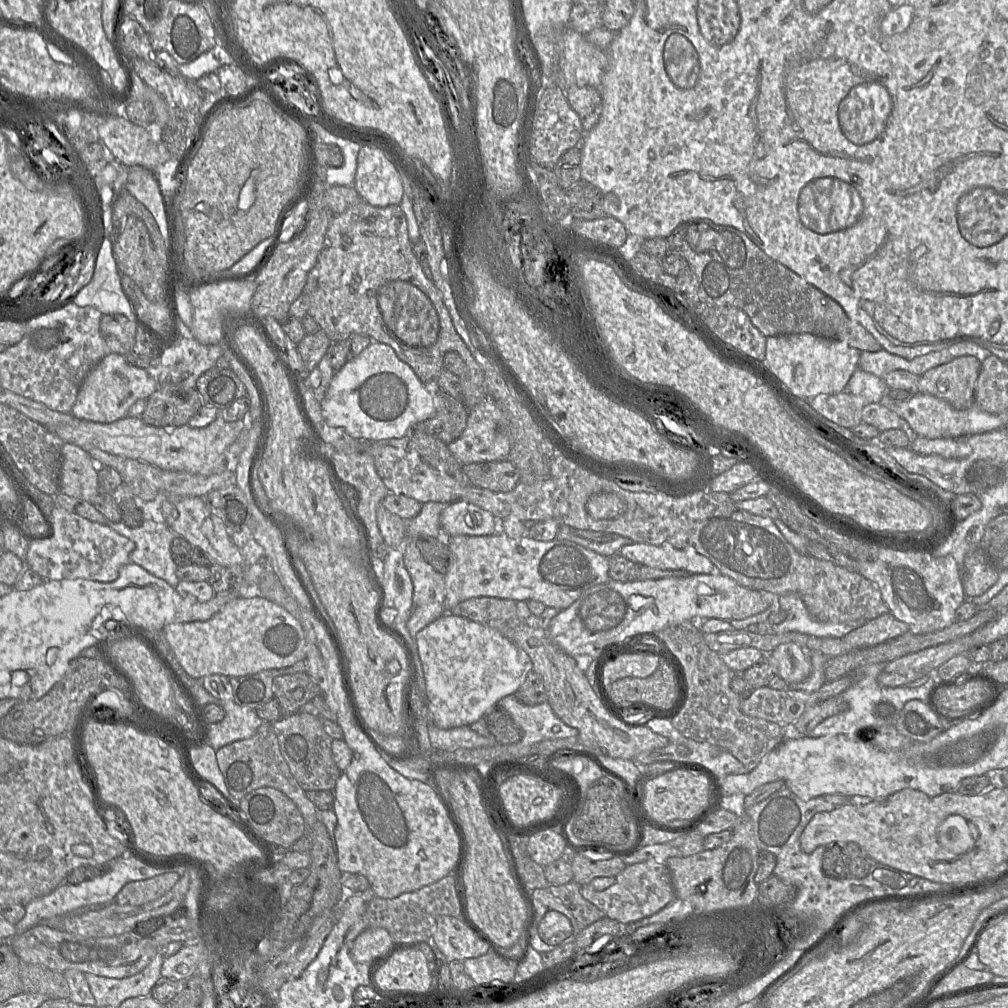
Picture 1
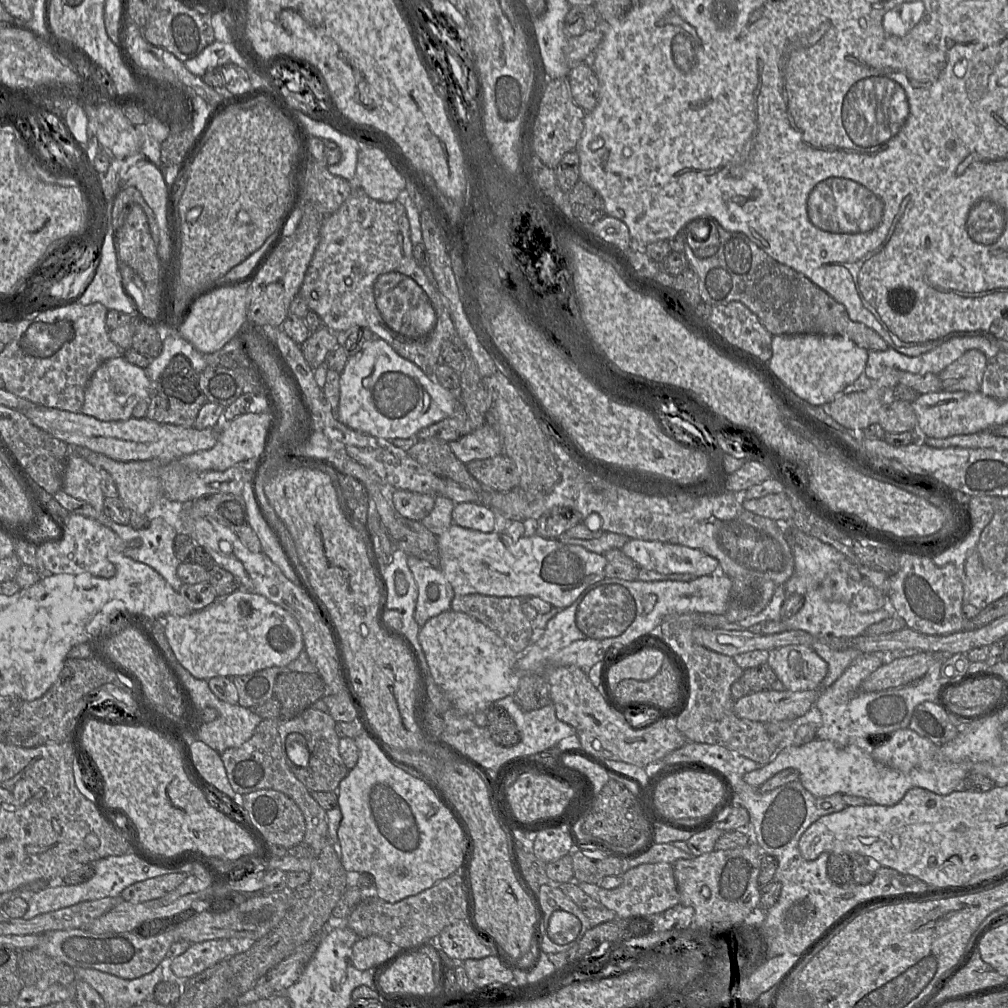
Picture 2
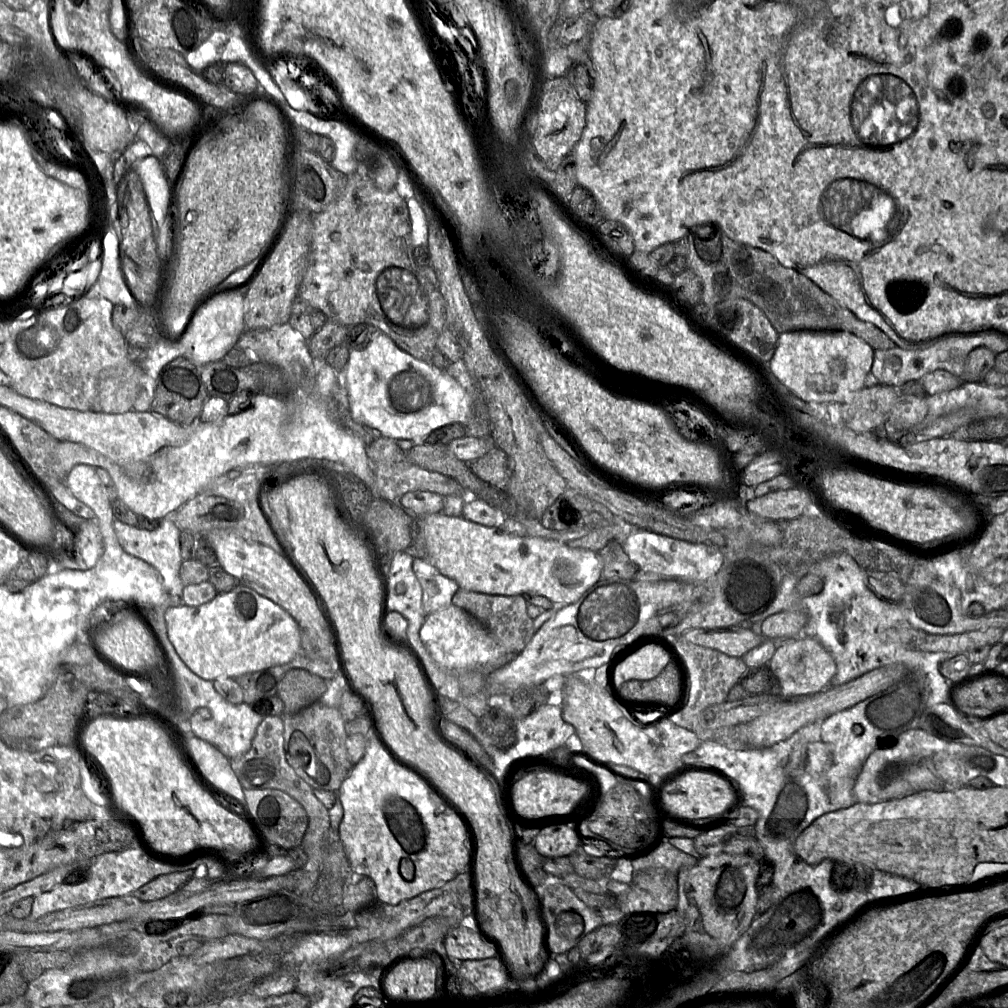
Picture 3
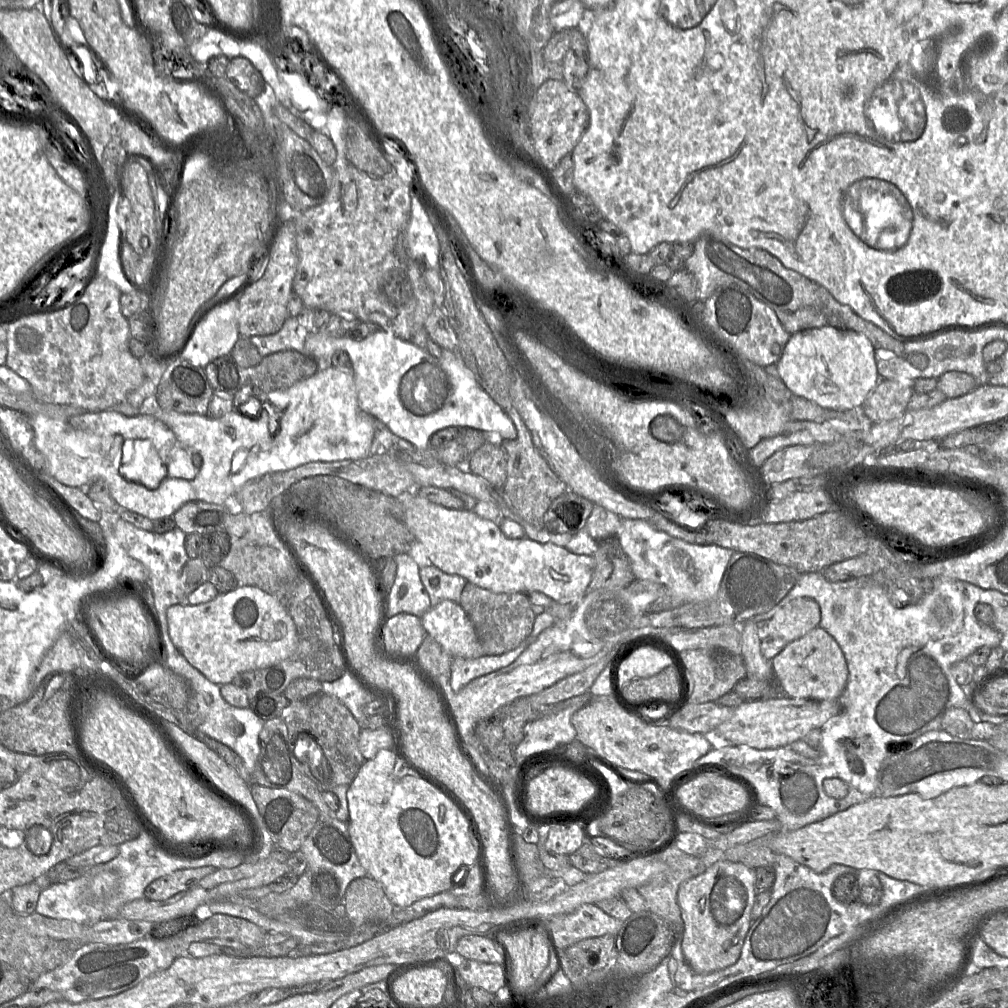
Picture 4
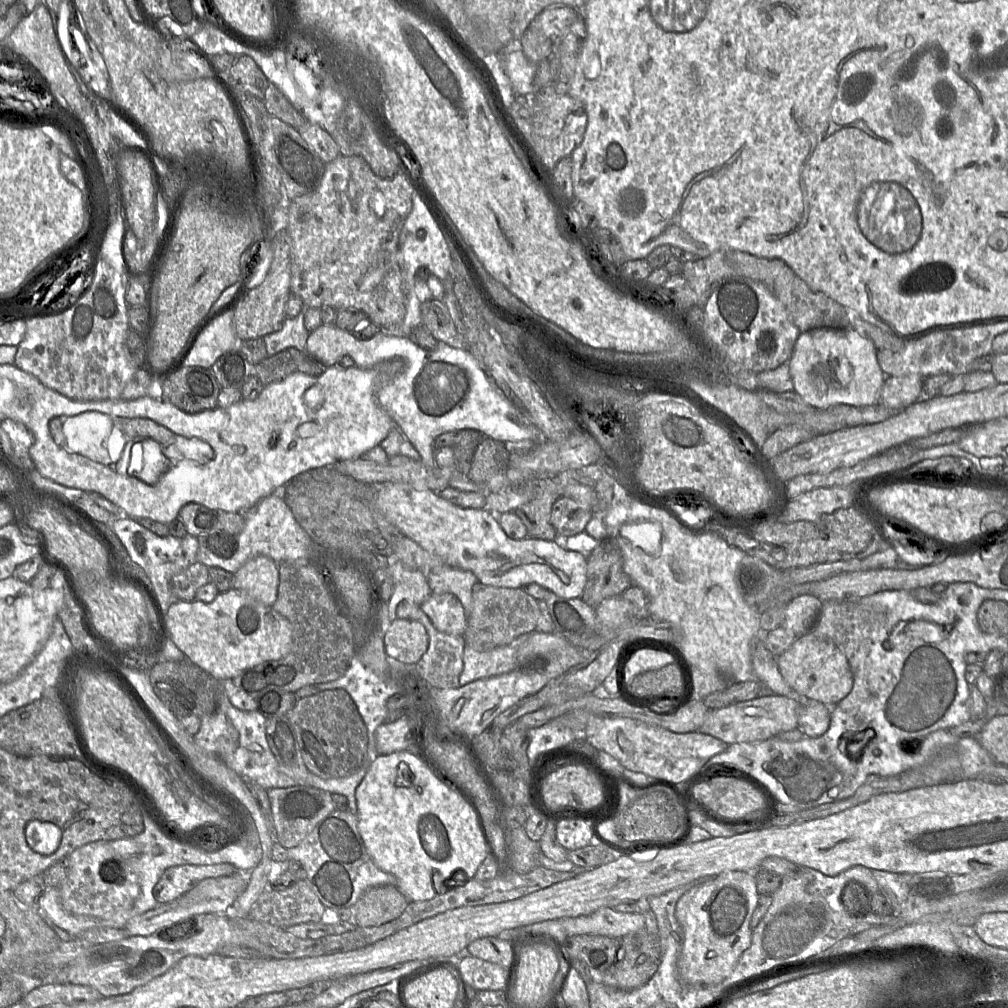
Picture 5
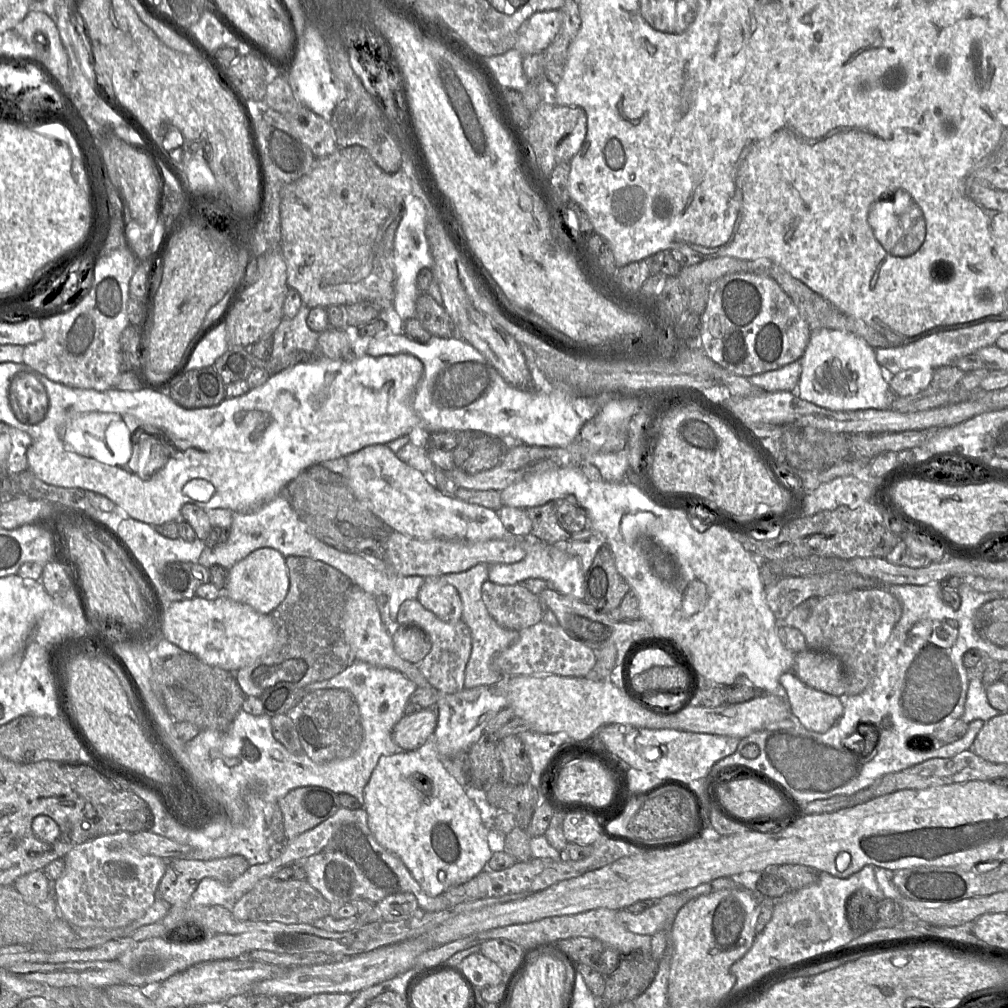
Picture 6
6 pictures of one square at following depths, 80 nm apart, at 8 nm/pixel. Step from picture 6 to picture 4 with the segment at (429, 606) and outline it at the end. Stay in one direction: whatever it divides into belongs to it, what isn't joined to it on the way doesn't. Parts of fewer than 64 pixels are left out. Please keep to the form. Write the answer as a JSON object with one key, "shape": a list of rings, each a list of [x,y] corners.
{"shape":[[[443,600],[425,612],[421,622],[426,634],[436,640],[451,656],[484,656],[474,627],[459,603]]]}

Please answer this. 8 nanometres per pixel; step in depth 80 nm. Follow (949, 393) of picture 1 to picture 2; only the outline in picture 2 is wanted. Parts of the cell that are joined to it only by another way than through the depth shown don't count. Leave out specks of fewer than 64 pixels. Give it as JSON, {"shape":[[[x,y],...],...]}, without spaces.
{"shape":[[[970,350],[948,365],[938,374],[941,391],[967,392],[979,391],[988,359],[979,350]]]}

